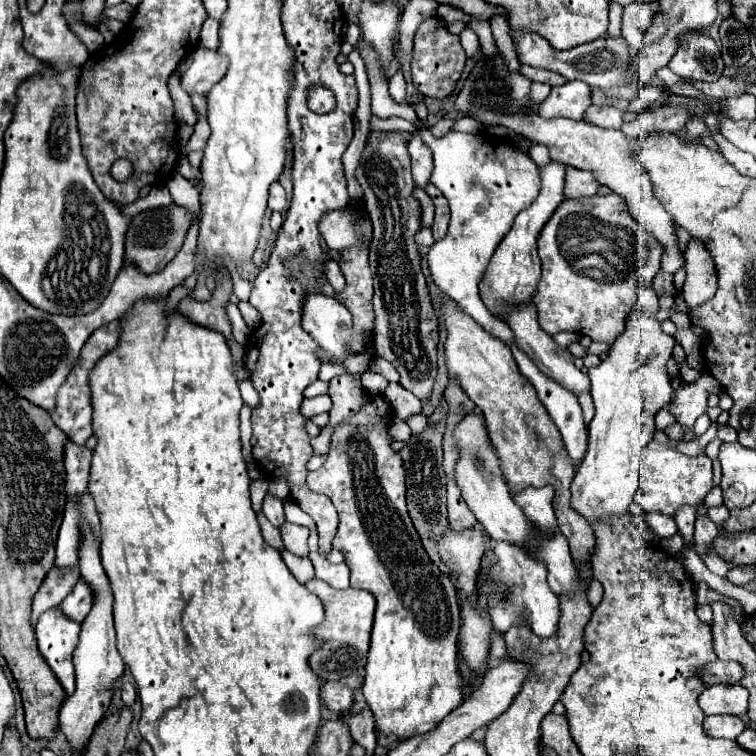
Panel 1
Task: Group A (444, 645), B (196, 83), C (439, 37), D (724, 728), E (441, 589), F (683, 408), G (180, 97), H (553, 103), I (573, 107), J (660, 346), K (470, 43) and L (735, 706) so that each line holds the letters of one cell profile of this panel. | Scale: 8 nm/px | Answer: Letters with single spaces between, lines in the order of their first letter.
A E
B
C
D
F
G
H I
J
K
L

